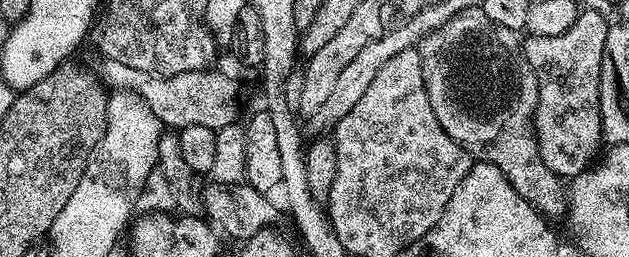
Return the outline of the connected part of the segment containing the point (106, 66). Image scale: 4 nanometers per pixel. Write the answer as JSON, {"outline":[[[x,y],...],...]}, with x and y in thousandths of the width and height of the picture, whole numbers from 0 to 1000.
{"outline":[[[165,233],[161,253],[157,292],[164,323],[173,346],[191,342],[184,350],[221,374],[229,393],[229,409],[254,463],[262,502],[285,506],[296,490],[328,490],[347,502],[377,463],[375,327],[356,280],[326,272],[277,296],[245,296],[238,280],[194,257],[194,241],[180,233]]]}

